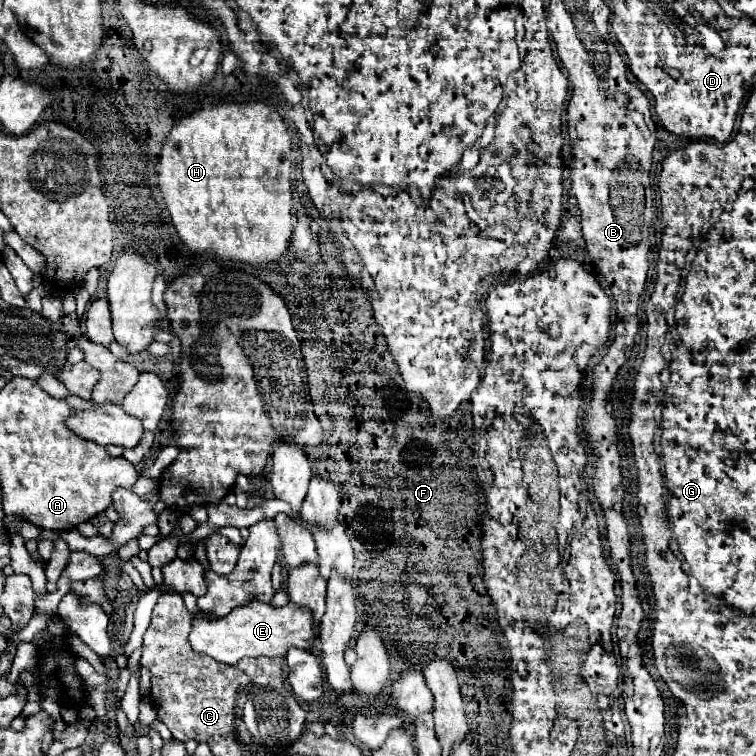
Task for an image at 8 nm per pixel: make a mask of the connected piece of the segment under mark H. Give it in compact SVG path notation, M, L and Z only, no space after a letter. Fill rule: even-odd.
M266 102L214 104L214 106L204 106L202 110L188 114L170 130L168 140L166 140L162 154L160 154L158 178L160 178L160 192L164 196L168 210L170 210L170 216L172 216L172 224L176 226L176 232L178 232L180 240L184 242L184 246L188 246L196 254L208 252L208 254L216 254L220 260L228 260L228 262L266 266L270 262L280 262L280 258L286 256L288 248L290 248L290 236L292 236L292 228L294 228L292 226L294 224L292 222L292 188L290 188L292 168L294 168L294 160L292 160L290 136L288 136L288 130L286 130L282 118L278 116L278 112L272 106L268 106Z

